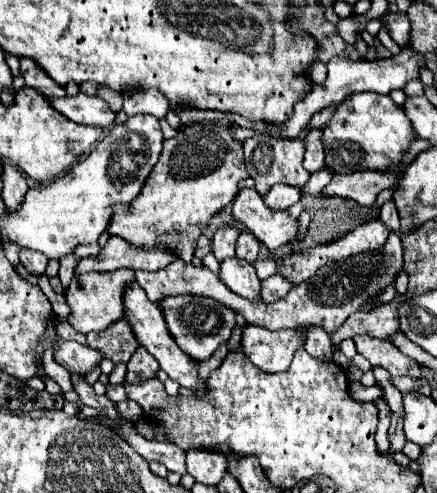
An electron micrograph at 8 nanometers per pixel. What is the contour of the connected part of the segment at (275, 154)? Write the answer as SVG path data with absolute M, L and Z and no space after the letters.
M256 134L252 138L248 138L244 142L244 158L246 158L246 168L248 174L254 178L256 182L256 190L260 194L266 194L274 184L290 184L290 186L298 186L302 188L310 174L308 170L304 170L302 166L302 158L304 158L304 142L294 138L294 140L284 140L284 138L274 138L274 136L264 136L264 134Z

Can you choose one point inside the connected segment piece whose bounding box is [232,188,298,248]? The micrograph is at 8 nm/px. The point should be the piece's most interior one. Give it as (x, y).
(273, 228)

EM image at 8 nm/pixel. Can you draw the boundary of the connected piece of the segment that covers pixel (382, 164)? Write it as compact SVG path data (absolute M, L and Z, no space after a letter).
M358 92L350 100L344 100L338 110L334 112L332 120L324 126L324 148L326 148L326 166L332 168L338 174L352 174L354 170L376 170L392 174L394 170L402 168L404 156L414 142L414 126L404 114L402 108L398 108L390 96L376 94L376 92Z

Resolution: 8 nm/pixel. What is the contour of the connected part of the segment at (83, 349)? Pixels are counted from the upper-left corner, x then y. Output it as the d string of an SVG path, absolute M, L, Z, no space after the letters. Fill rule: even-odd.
M66 342L60 344L60 348L56 350L54 360L64 366L68 372L78 372L82 376L86 376L88 372L92 372L94 368L100 366L100 362L104 360L102 352L96 352L90 346L82 346L78 342Z

